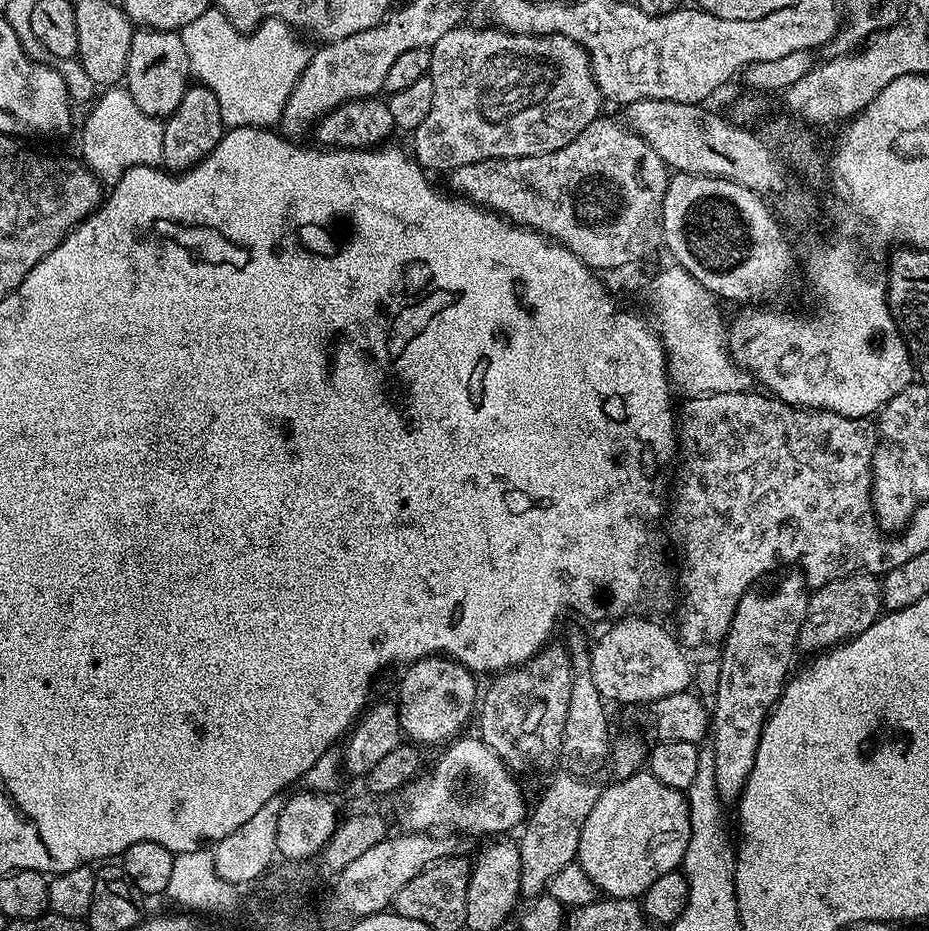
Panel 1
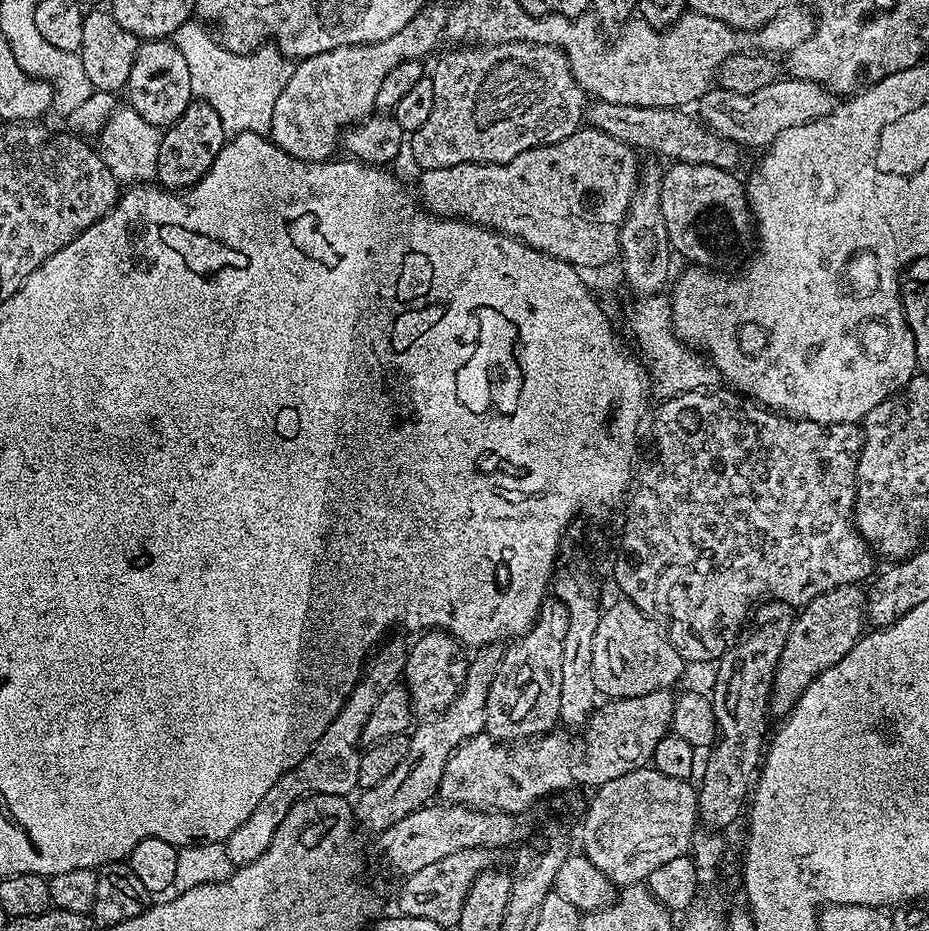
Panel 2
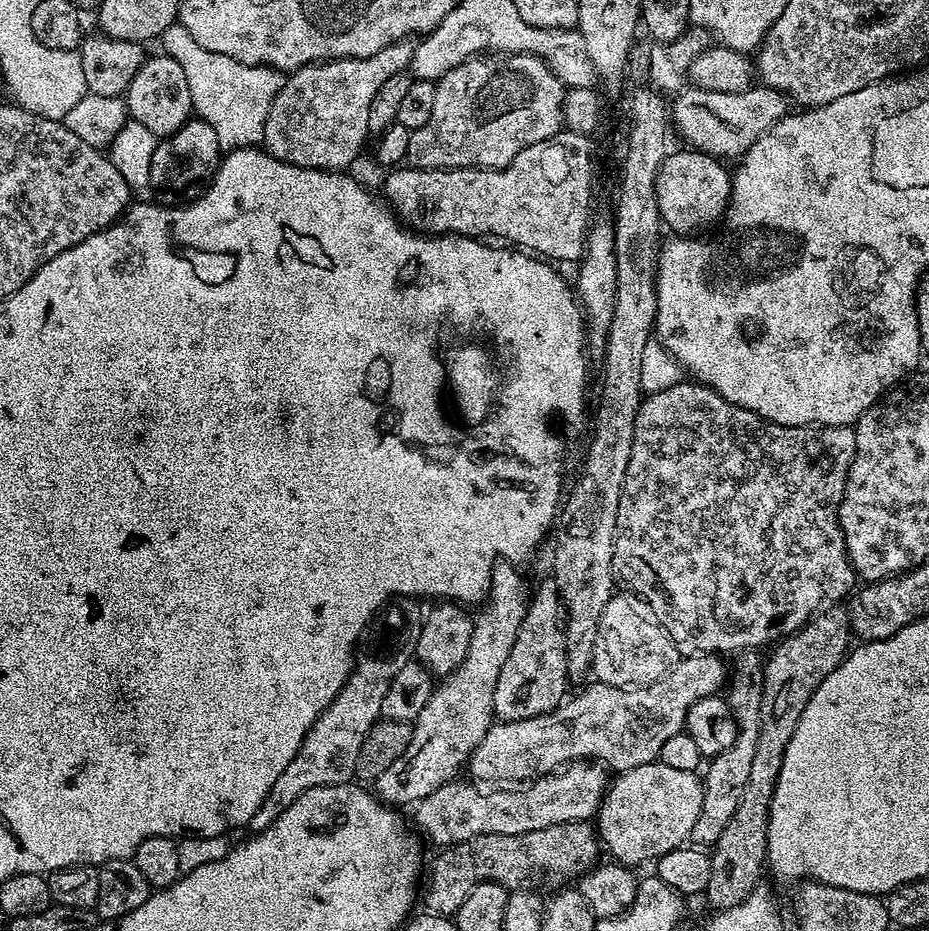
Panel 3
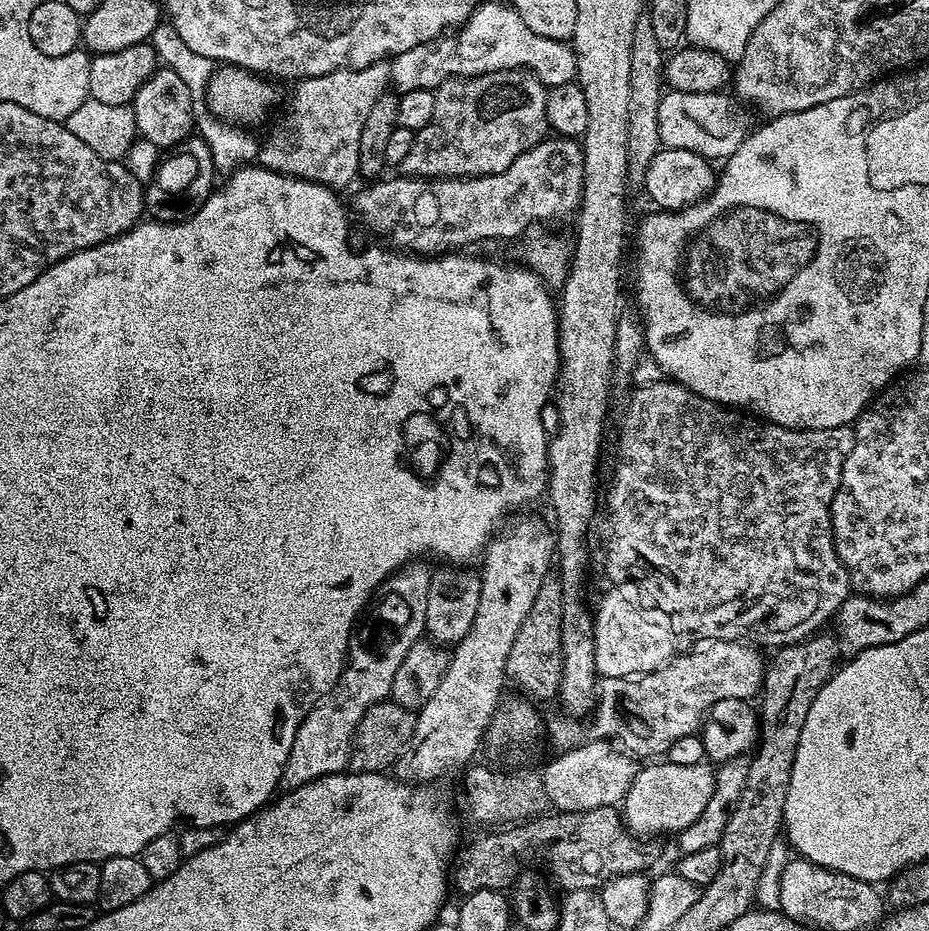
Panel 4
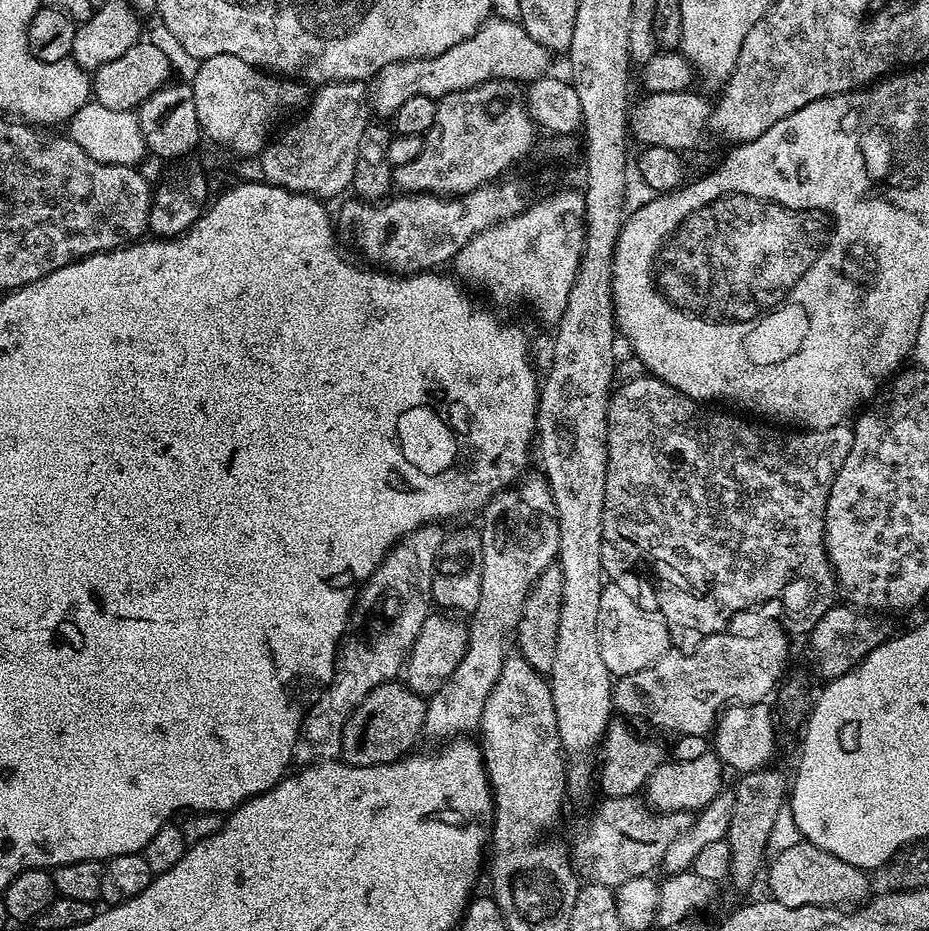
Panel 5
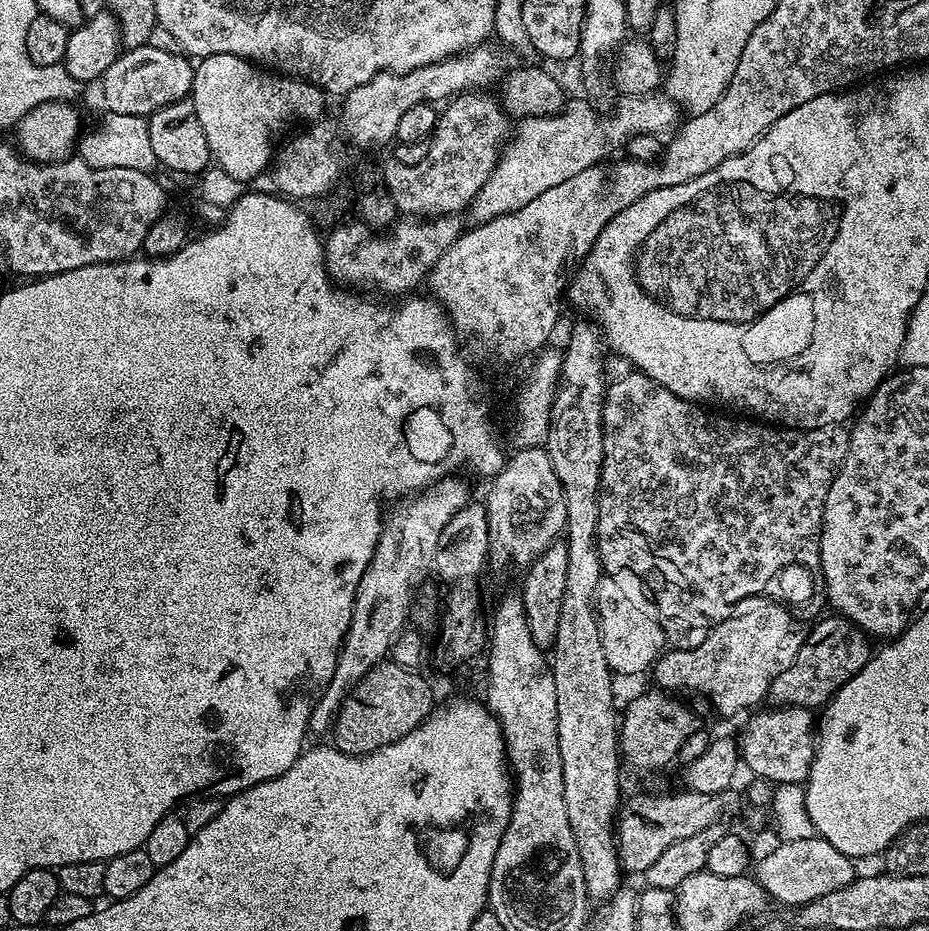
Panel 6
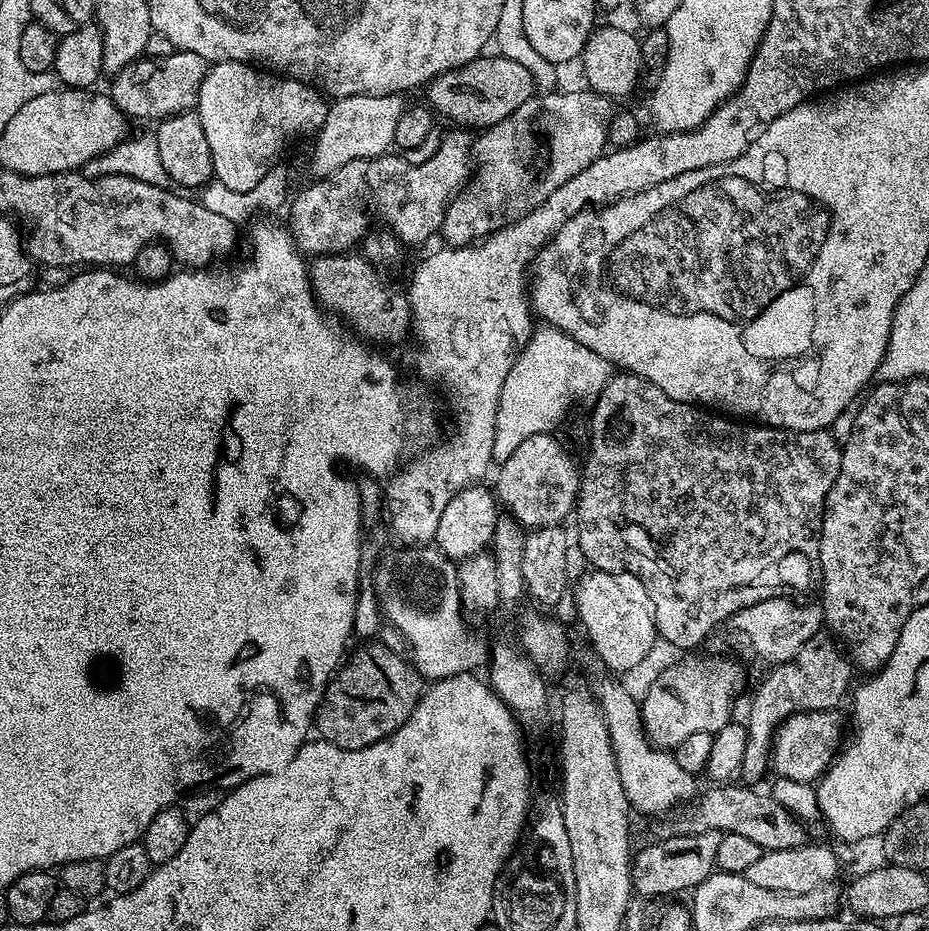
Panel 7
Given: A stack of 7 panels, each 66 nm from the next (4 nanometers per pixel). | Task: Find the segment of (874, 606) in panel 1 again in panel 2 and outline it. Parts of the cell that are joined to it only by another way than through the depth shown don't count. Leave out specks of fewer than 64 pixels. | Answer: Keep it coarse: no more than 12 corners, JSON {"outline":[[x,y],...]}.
{"outline":[[860,584],[818,594],[784,637],[768,703],[787,717],[866,632]]}

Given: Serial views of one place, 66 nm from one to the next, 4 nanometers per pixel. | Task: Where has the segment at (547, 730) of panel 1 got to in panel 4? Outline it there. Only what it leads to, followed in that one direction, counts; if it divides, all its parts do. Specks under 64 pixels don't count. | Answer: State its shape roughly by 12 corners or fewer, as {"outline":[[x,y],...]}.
{"outline":[[542,582],[505,677],[533,701],[562,682],[564,585]]}

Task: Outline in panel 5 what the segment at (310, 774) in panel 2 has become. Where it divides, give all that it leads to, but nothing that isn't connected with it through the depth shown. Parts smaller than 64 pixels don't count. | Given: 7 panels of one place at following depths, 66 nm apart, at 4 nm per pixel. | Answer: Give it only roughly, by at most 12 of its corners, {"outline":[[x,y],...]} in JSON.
{"outline":[[440,526],[370,574],[331,682],[304,713],[297,765],[340,756],[350,714],[401,675],[433,611]]}

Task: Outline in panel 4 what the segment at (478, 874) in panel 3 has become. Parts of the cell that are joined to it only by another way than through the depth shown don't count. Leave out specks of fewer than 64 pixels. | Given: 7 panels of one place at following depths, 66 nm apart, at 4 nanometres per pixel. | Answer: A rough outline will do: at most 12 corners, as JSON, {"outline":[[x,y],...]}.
{"outline":[[615,807],[541,814],[459,849],[461,897],[545,864],[564,892],[644,872]]}

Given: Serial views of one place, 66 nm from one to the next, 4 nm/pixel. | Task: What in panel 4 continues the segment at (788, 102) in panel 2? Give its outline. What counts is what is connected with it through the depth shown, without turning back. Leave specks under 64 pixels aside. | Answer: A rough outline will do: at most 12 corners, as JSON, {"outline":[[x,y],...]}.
{"outline":[[665,91],[661,145],[727,161],[750,135],[728,94]]}

